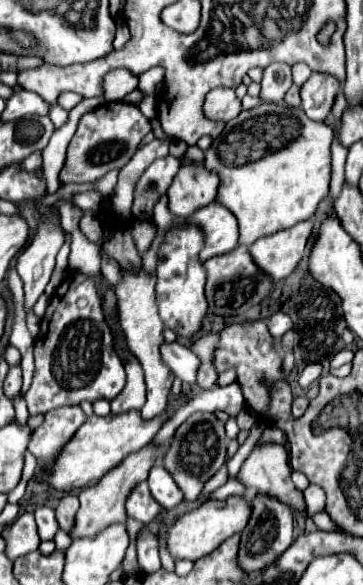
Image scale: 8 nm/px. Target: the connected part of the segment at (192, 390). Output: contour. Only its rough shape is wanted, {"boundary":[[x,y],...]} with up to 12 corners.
{"boundary":[[238,381],[228,387],[183,386],[185,398],[154,437],[166,445],[192,413],[222,409],[236,417],[244,405]]}

